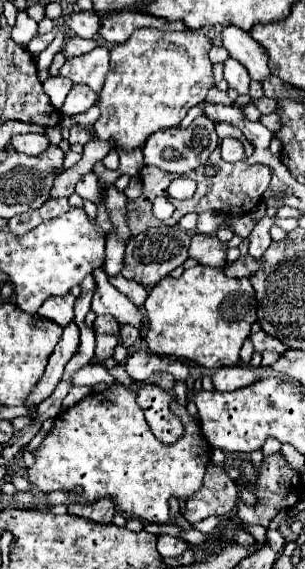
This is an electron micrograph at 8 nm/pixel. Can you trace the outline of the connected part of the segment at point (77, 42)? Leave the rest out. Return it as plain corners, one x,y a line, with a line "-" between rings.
73,35
73,37
69,37
69,41
65,43
65,47
63,47
61,53
69,59
69,57
77,57
77,55
89,53
95,47
97,47
97,43
93,39
81,39
81,37

